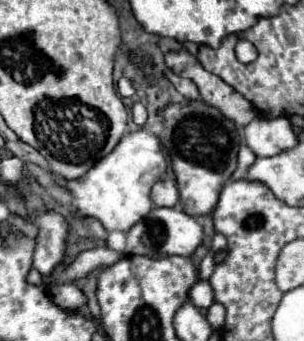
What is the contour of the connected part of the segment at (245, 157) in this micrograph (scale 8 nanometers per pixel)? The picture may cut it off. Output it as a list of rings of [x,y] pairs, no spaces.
[[[242,145],[242,147],[240,147],[240,153],[238,153],[238,167],[236,167],[236,171],[232,173],[232,177],[230,177],[228,181],[238,181],[238,179],[242,179],[242,177],[246,175],[246,169],[254,163],[254,159],[256,159],[256,155],[254,155],[246,145]]]

